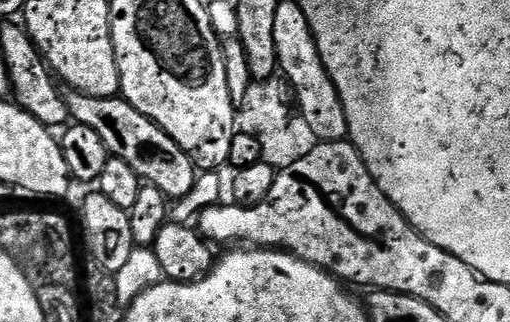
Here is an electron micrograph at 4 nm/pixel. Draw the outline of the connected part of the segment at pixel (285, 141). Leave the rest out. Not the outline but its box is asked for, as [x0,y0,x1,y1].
[239,77,319,169]

